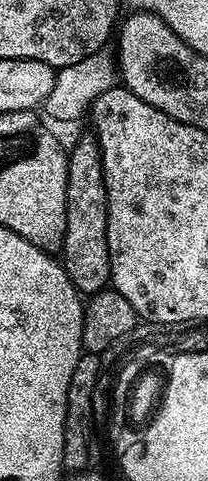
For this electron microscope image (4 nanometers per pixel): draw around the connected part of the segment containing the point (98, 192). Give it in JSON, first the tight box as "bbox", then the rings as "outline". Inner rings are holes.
{"bbox":[61,136,111,296],"outline":[[[94,136],[83,138],[75,147],[70,147],[67,156],[67,216],[65,240],[61,251],[61,261],[71,283],[82,295],[90,296],[104,289],[111,279],[111,265],[108,256],[107,238],[107,189],[103,175],[103,161],[99,151],[99,139]]]}

